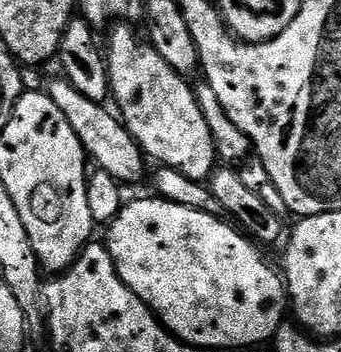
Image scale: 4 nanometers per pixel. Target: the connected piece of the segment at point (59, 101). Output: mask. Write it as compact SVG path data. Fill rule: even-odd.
M64 79L51 82L47 92L55 107L67 115L67 123L71 123L71 131L75 131L79 143L85 148L86 158L92 164L94 161L97 169L107 171L107 175L122 183L137 181L144 175L146 158L116 112L108 113L102 102L87 99L87 95L79 95L79 91L75 91L75 87Z

